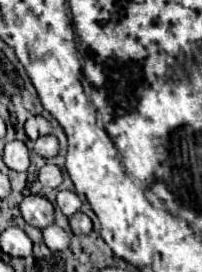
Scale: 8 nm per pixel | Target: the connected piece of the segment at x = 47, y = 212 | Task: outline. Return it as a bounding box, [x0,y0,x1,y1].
[20,195,54,229]

